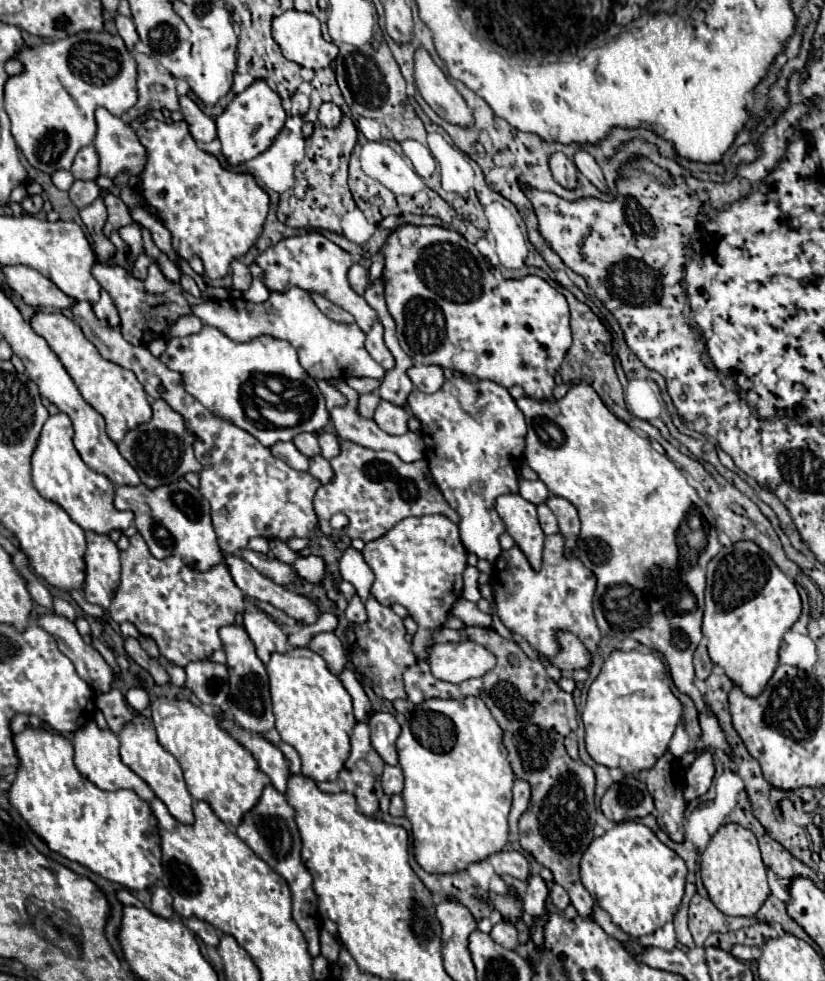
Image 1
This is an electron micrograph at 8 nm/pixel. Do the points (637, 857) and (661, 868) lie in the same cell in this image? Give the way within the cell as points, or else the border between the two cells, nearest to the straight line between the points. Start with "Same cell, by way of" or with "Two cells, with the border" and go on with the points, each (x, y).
Same cell, by way of (651, 854)

